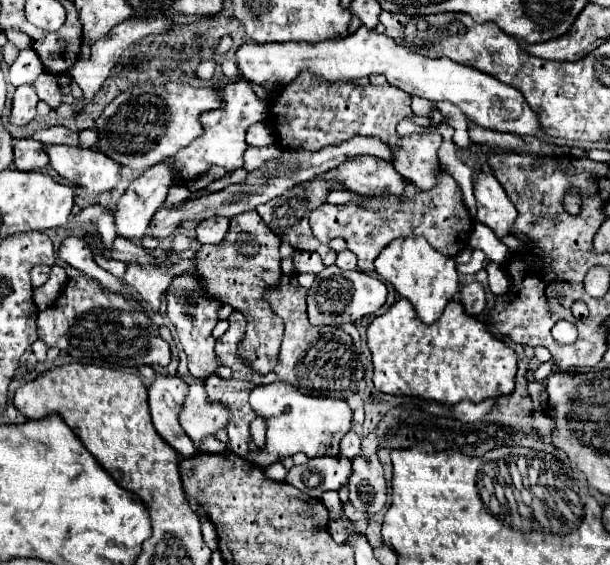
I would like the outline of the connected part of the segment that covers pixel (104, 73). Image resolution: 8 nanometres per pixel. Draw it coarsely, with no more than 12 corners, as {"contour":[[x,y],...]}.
{"contour":[[128,19],[70,69],[90,103],[126,47],[172,21]]}

